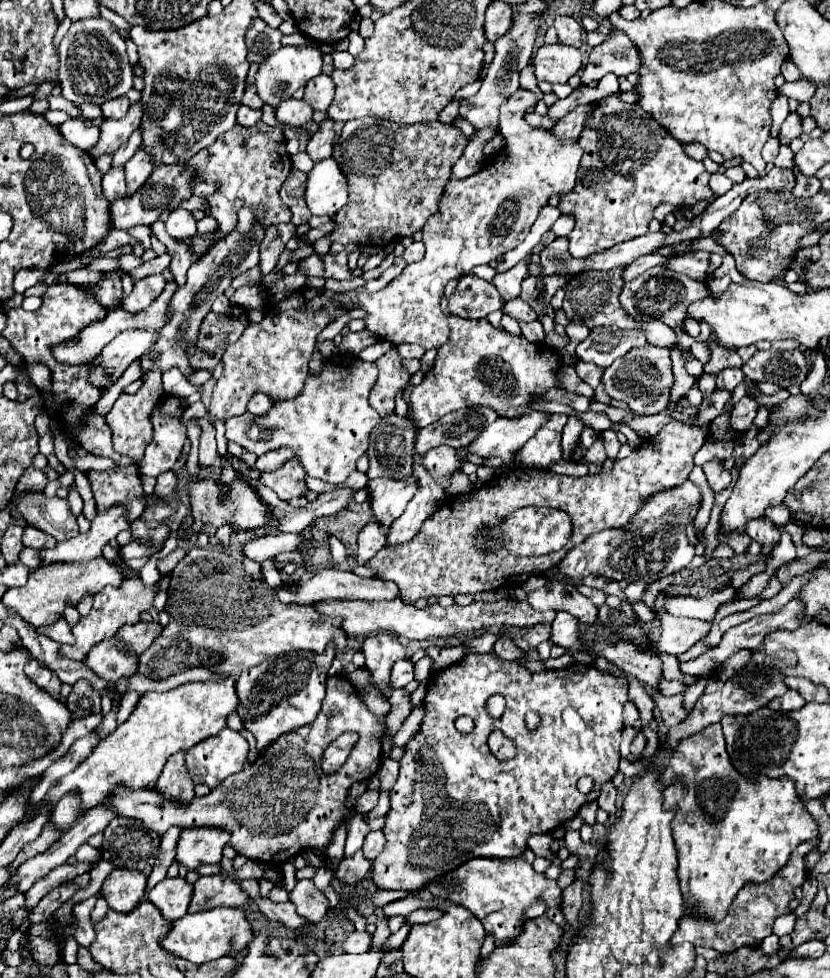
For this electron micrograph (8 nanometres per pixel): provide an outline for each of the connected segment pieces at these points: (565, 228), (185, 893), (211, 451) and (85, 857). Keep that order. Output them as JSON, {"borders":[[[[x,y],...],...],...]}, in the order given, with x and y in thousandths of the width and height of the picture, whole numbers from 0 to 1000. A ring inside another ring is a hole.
{"borders":[[[[677,221],[677,223],[672,223],[667,229],[665,229],[665,237],[670,239],[670,241],[682,241],[687,235],[689,235],[689,231],[692,231],[692,227],[689,227],[689,221]]],[[[198,898],[178,912],[178,920],[202,943],[210,943],[224,935],[231,920],[231,908],[234,906],[224,898]]],[[[234,427],[241,436],[241,476],[255,476],[263,468],[260,438],[251,427]]],[[[108,863],[96,865],[96,869],[92,871],[94,881],[118,881],[120,875],[123,875],[123,869],[120,867],[112,867]]]]}

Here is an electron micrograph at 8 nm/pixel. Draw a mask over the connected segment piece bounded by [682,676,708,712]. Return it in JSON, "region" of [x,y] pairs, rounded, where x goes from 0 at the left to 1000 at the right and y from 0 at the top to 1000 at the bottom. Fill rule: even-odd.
{"region":[[[846,691],[839,699],[827,701],[827,706],[824,706],[824,718],[822,718],[822,724],[824,724],[827,728],[834,726],[834,720],[839,720],[839,716],[841,716],[843,710],[848,708],[851,699],[853,699],[853,691]]]}

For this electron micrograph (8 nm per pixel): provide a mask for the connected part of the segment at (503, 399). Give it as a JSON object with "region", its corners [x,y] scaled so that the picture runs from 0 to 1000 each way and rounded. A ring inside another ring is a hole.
{"region":[[[542,323],[540,331],[542,348],[528,356],[520,378],[494,403],[501,436],[511,438],[540,421],[566,415],[590,415],[600,425],[610,427],[631,425],[636,423],[634,409],[670,395],[675,368],[655,350],[643,352],[631,344],[602,339],[588,329],[588,325],[566,327]]]}

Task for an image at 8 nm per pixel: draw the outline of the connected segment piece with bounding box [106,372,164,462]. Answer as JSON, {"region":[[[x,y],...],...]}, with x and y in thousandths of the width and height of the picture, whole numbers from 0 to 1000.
{"region":[[[178,380],[171,387],[171,395],[164,403],[145,403],[140,409],[137,417],[128,423],[128,431],[135,440],[135,455],[140,462],[148,466],[157,467],[164,472],[173,466],[173,461],[178,452],[183,450],[183,434],[181,434],[181,423],[188,417],[188,413],[198,407],[195,399],[195,389],[193,380]]]}

